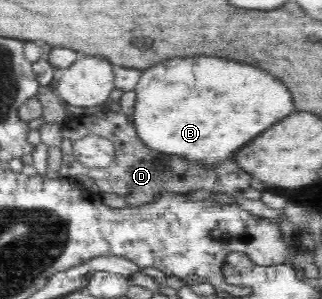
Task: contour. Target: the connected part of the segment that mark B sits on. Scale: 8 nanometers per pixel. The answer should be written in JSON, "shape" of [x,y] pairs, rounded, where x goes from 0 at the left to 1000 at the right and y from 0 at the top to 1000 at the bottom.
{"shape":[[[661,187],[537,194],[481,214],[444,241],[416,304],[422,341],[413,361],[413,415],[432,465],[481,505],[550,518],[612,552],[711,538],[748,488],[761,488],[817,435],[860,415],[916,368],[898,301],[842,247],[773,214],[686,201]]]}

